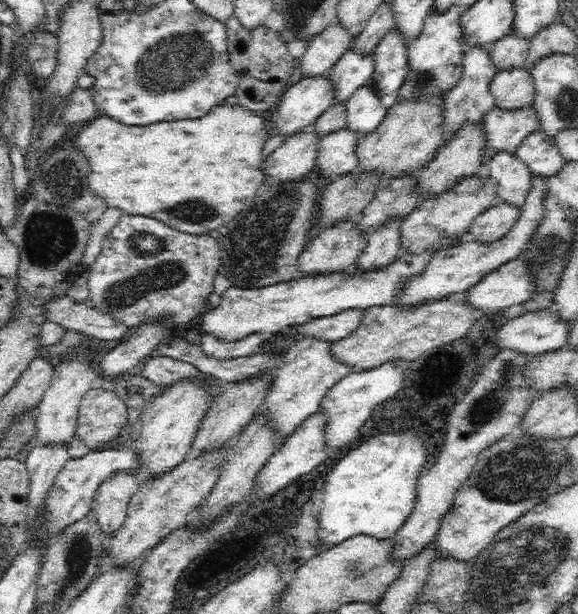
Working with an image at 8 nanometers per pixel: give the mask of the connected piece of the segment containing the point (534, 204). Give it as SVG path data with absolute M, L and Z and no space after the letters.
M533 176L531 182L532 189L528 192L526 202L521 207L521 215L500 240L484 244L468 238L458 245L451 245L436 252L436 256L432 256L432 260L426 264L419 275L405 280L396 303L406 308L406 306L418 306L428 300L463 295L469 287L482 280L489 272L520 256L527 244L531 242L532 235L536 232L536 227L539 227L544 216L544 199L546 192L548 192L544 184L546 182L544 177Z

